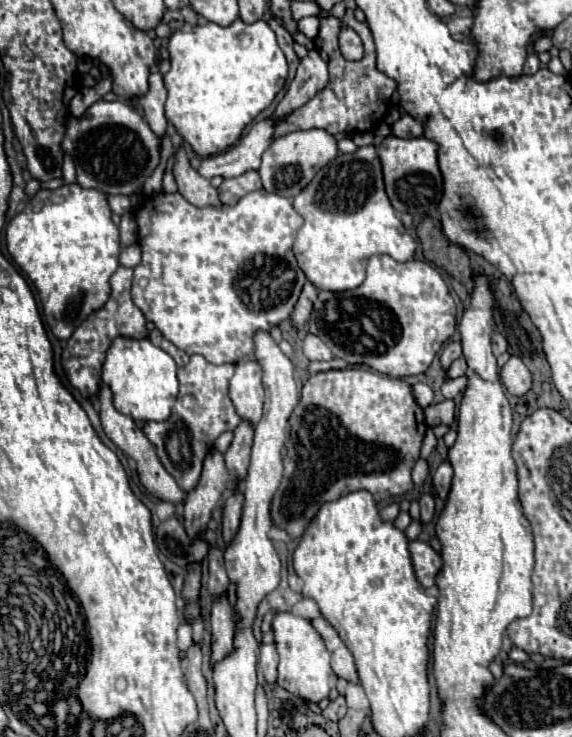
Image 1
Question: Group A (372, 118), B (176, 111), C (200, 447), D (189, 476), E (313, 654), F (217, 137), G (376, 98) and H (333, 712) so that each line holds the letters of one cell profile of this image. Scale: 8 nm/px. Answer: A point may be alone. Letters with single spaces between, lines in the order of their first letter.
A G
B F
C D
E
H

